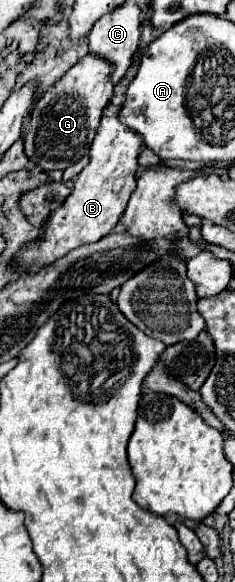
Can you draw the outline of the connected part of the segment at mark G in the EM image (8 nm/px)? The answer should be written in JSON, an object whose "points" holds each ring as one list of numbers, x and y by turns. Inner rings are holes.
{"points":[[87,53,75,67,71,67,63,79,49,87,31,111,27,127,25,155,41,169,67,169,89,153,93,137,97,133,101,113,113,97,111,63]]}

